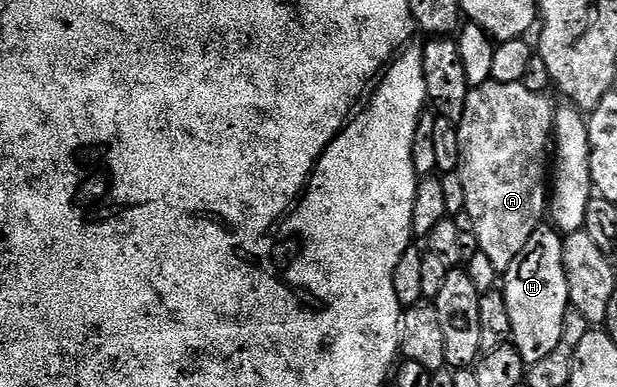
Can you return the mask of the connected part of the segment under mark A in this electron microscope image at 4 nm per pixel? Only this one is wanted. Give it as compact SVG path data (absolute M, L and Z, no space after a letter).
M487 82L469 89L466 112L462 112L462 120L458 124L458 148L460 149L460 169L458 172L462 176L462 188L466 192L466 204L464 205L466 218L472 221L470 230L476 236L478 250L485 254L498 272L508 270L510 264L514 264L518 252L522 252L522 248L526 248L526 240L530 240L530 236L534 236L534 232L546 218L546 207L550 202L550 186L546 179L550 174L550 139L554 134L554 106L551 106L546 99L548 98L544 94L528 91L523 82L515 82L514 84Z

